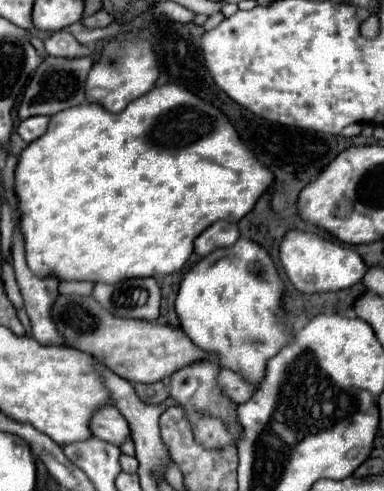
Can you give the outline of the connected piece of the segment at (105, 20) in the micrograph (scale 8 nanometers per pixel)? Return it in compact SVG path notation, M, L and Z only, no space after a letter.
M98 10L94 16L88 16L88 18L82 20L82 24L84 24L86 28L104 28L104 26L108 26L110 22L112 22L112 14L106 12L106 10Z

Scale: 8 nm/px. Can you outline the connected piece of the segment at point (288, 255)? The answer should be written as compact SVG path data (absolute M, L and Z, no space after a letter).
M288 232L286 238L280 244L280 262L286 270L292 286L300 292L328 292L328 290L336 292L336 290L344 290L344 288L350 288L350 286L358 284L366 274L366 264L362 262L362 258L352 248L346 248L338 242L330 242L330 238L310 234L310 232Z

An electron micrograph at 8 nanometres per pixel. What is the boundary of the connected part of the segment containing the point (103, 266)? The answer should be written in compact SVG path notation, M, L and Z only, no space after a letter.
M164 84L152 88L148 94L132 100L122 112L108 112L100 104L82 104L72 110L64 110L50 118L48 130L36 142L28 144L28 148L20 154L16 168L16 194L18 194L18 210L22 214L20 226L26 242L26 260L32 272L46 276L54 272L58 278L68 280L90 280L90 282L118 282L120 278L144 278L144 276L166 276L182 268L182 264L192 254L192 242L198 238L208 226L218 220L240 222L260 200L260 196L274 184L274 174L254 156L254 152L242 142L238 130L228 120L228 116L204 102L200 96L190 92L180 84Z

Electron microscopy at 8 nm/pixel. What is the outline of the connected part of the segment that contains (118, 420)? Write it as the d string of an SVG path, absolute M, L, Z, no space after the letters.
M104 406L96 412L96 416L92 418L92 432L100 440L106 440L114 446L120 446L122 442L132 438L130 426L120 410L116 410L116 406Z

